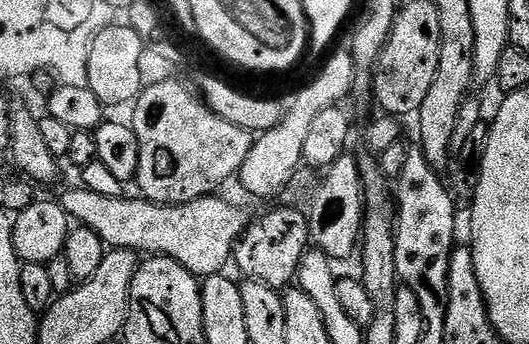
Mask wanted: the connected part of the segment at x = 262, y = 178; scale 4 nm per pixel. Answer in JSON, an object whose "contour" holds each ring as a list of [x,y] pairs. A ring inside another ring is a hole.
{"contour":[[[349,50],[338,51],[322,67],[322,72],[299,93],[294,104],[288,107],[276,129],[261,132],[250,147],[248,157],[244,157],[244,165],[240,172],[242,187],[250,195],[258,199],[274,199],[294,179],[298,167],[303,166],[304,140],[312,126],[312,117],[323,109],[339,106],[346,94],[354,91],[356,68],[354,56]]]}

